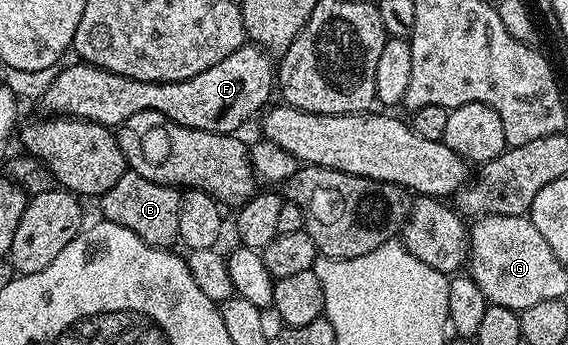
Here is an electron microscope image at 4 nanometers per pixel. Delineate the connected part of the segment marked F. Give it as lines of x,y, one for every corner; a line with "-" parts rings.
253,43
242,45
236,51
232,51
232,55
228,55
228,59
220,59
220,63
216,63
216,67
208,67
208,71
200,71
200,75
192,75
192,79
183,81
141,81
124,75
116,75
112,71
95,65
77,64
68,67
66,65
61,70
59,76
41,97
40,105
43,105
47,109
45,112
50,115
65,115
107,127
122,125
132,115
140,115
140,111
160,111
160,115
164,115
170,121
180,123
184,127
213,133
237,134
238,128
245,121
252,120
254,116
257,118
271,104
271,102
269,103
270,92
275,92
276,89
275,62
272,60
271,54

